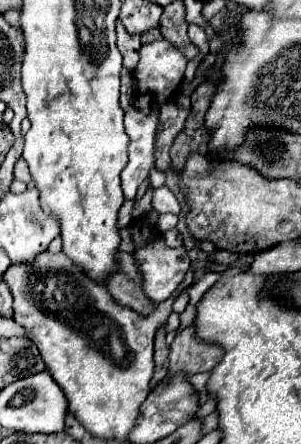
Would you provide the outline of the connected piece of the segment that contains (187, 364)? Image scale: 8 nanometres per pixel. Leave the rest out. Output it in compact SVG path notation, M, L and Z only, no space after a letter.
M188 327L176 335L170 347L168 375L194 375L210 371L220 357L222 349L218 345L202 345L202 341L194 339L194 327Z

